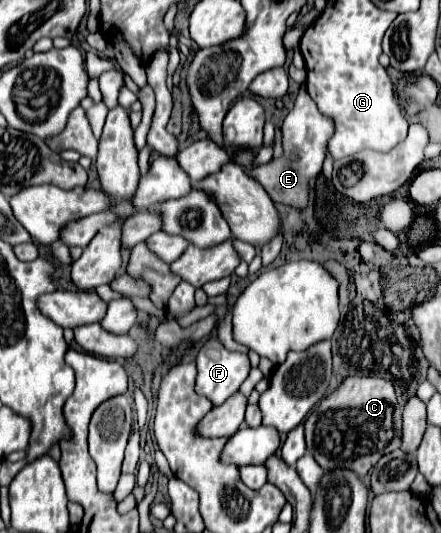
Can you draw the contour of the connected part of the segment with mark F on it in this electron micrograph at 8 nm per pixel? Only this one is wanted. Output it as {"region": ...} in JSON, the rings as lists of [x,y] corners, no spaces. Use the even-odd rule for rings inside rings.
{"region":[[[217,337],[203,343],[197,353],[197,383],[199,395],[221,405],[227,397],[239,391],[251,371],[249,357],[239,351],[227,351]]]}

